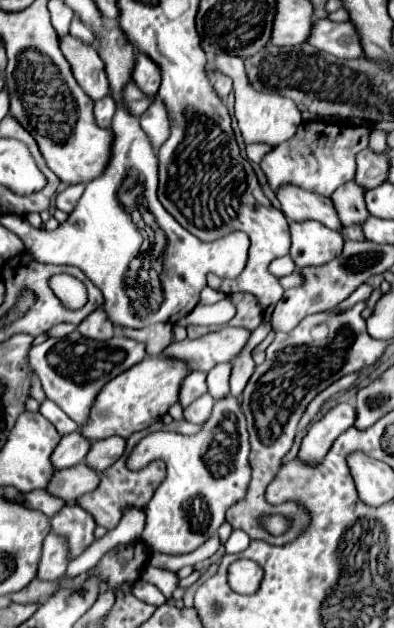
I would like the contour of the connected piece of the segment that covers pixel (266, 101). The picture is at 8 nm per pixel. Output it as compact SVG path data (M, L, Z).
M214 56L212 64L208 64L212 70L220 70L222 74L230 76L234 80L234 92L236 92L236 120L242 130L244 142L266 142L270 146L278 146L286 140L290 140L296 134L296 128L302 124L300 110L296 104L284 96L278 94L266 94L266 92L256 92L246 78L244 72L244 62L238 56Z

